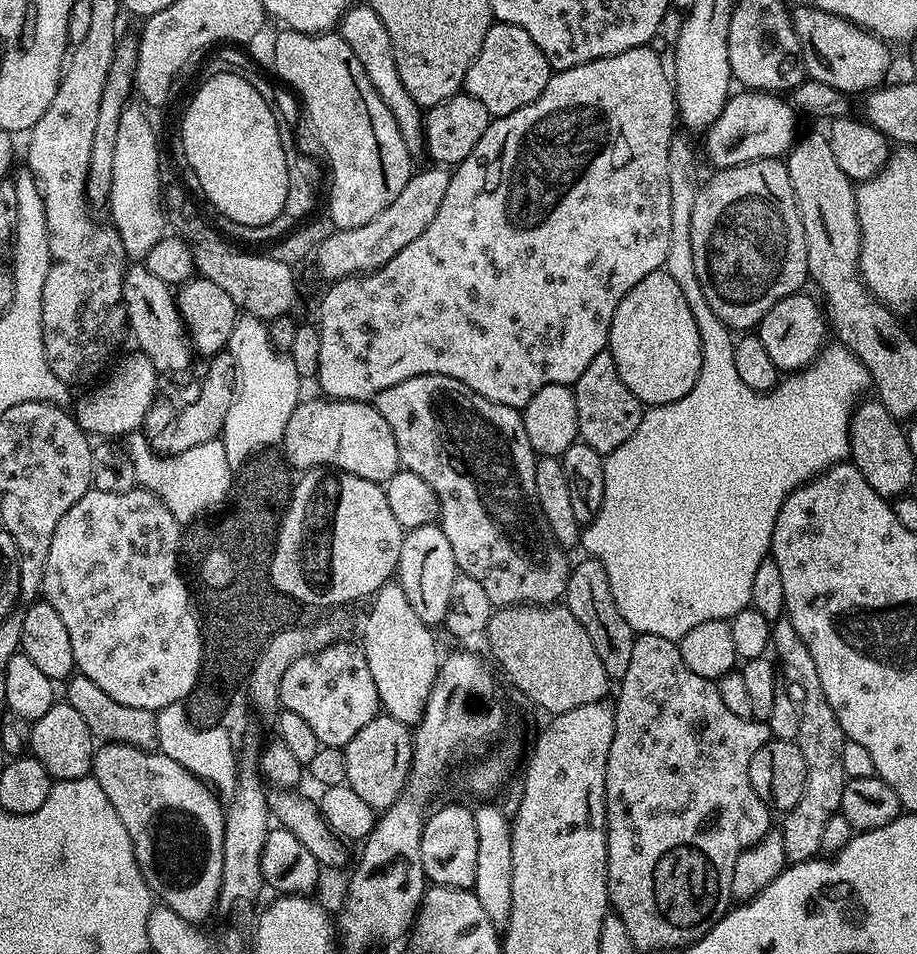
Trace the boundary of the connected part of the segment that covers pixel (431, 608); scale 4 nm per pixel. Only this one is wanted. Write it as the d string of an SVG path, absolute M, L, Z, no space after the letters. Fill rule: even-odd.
M437 523L411 528L405 533L396 580L406 593L414 614L417 614L424 624L438 626L443 623L446 607L449 605L450 590L453 589L457 575L454 552L445 532Z

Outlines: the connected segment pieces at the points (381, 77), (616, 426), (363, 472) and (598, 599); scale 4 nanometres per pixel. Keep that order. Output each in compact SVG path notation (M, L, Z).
M367 2L353 3L344 13L338 25L338 35L354 50L354 58L362 62L362 70L366 70L366 78L370 78L370 86L378 92L378 98L386 102L386 110L394 114L394 122L398 122L398 130L402 130L402 142L406 142L406 150L414 158L424 152L424 112L421 105L402 86L402 78L398 78L398 62L394 62L394 50L390 46L390 34L386 34L386 26L382 26L382 18L374 14Z
M605 350L590 361L590 366L582 370L574 385L576 405L578 406L578 436L585 444L601 454L618 450L634 430L638 430L638 422L642 422L646 411L633 392L622 382L618 370L614 366L612 353Z
M305 399L297 404L294 414L290 414L290 422L286 422L282 455L293 469L331 468L378 485L383 485L394 473L401 471L398 442L394 442L390 425L382 414L378 414L375 403L319 399Z
M591 558L584 559L577 568L575 565L569 571L563 599L570 614L574 614L574 618L582 622L582 630L590 634L590 642L594 642L594 651L598 653L609 681L618 682L630 666L630 654L634 651L637 633L633 632L630 622L622 618L618 606L614 606L614 594L610 594L610 578L606 578L606 570L598 561Z

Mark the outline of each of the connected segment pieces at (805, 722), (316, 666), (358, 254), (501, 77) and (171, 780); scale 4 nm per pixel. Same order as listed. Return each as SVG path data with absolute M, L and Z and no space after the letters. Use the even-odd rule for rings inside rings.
M781 618L772 624L771 651L780 655L778 668L786 679L792 683L790 692L798 701L800 717L798 718L798 734L796 745L802 750L802 758L806 758L806 786L802 790L802 798L789 812L783 813L784 825L778 828L782 838L782 846L786 858L793 864L801 864L804 860L813 859L822 846L822 829L833 814L839 813L842 802L842 790L846 777L842 770L842 746L845 742L844 731L830 710L830 702L826 702L826 694L822 691L822 682L818 682L818 666L814 666L814 658L806 650L802 638L787 618Z
M359 643L330 644L320 652L298 658L283 675L279 707L298 714L308 723L321 746L342 748L381 711L370 666L366 666L363 647Z
M427 166L413 171L412 176L402 186L402 194L382 210L382 214L374 214L370 222L357 228L342 228L330 234L326 242L322 242L314 253L314 261L325 276L325 281L341 280L344 276L359 276L381 268L398 250L410 246L426 226L430 226L434 214L438 214L438 206L442 206L442 198L446 195L446 186L450 186L451 171L444 166Z
M493 22L486 30L482 50L474 58L464 79L463 91L478 98L486 106L489 117L509 116L522 106L530 106L546 90L546 82L552 77L553 68L546 62L546 54L538 50L534 38L513 24Z
M101 743L95 749L90 774L98 782L98 786L102 786L106 798L110 798L110 806L114 806L114 810L118 810L118 818L122 818L122 826L126 826L126 834L130 834L130 842L134 846L134 858L138 862L138 870L142 874L142 878L146 878L146 886L150 886L153 897L163 907L174 910L174 914L178 914L184 920L201 922L200 920L206 919L217 907L217 900L220 897L220 883L223 878L225 809L222 807L222 804L220 806L220 802L222 802L221 797L208 784L191 773L190 770L184 769L173 758L164 756L161 751L135 748L129 744Z

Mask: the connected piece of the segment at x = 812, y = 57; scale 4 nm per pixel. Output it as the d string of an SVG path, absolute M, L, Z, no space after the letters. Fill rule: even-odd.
M803 2L797 3L797 8L793 7L791 14L807 79L826 82L826 86L834 86L834 90L845 94L867 94L889 79L888 63L892 56L888 53L889 45L880 37L865 32L841 16L811 8Z

